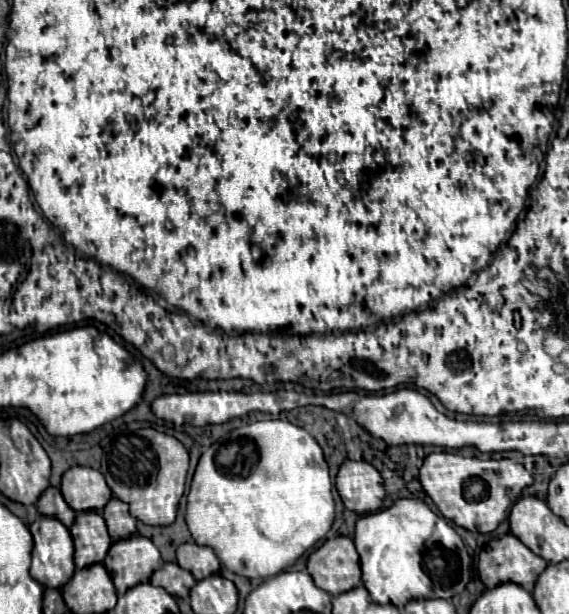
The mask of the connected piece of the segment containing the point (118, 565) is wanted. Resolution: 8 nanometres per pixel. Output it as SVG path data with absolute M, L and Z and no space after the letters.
M141 535L115 541L103 561L119 595L139 583L147 583L159 563L159 549L151 543L151 539Z

